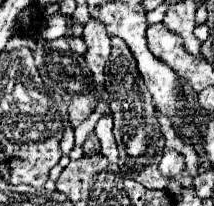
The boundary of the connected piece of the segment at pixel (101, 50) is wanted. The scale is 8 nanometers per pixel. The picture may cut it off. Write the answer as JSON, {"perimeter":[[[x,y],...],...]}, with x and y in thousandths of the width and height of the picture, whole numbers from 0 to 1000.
{"perimeter":[[[421,92],[393,121],[383,189],[411,218],[402,306],[411,306],[411,335],[430,345],[439,413],[449,413],[449,432],[467,451],[467,432],[486,422],[486,316],[495,316],[495,296],[514,277],[514,180],[505,180],[477,102]]]}

